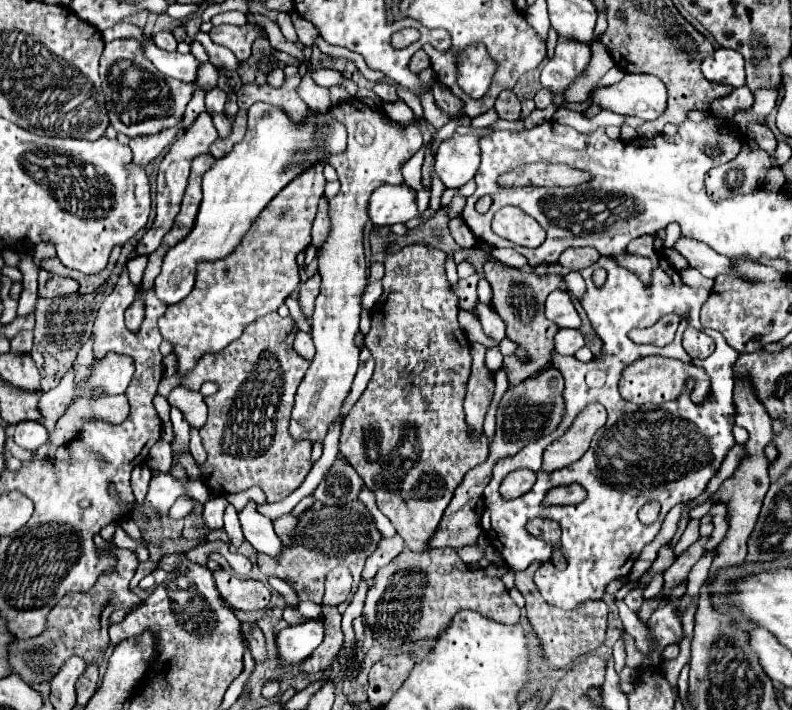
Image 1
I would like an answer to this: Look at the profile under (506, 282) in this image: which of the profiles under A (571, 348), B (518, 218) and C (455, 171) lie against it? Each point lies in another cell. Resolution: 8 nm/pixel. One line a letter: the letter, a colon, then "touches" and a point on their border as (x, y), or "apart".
A: touches (554, 337)
B: apart
C: apart

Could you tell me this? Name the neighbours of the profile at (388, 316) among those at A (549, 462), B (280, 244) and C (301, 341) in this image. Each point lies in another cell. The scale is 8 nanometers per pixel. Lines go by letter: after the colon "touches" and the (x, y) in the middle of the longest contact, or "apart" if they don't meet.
A: apart
B: apart
C: apart

